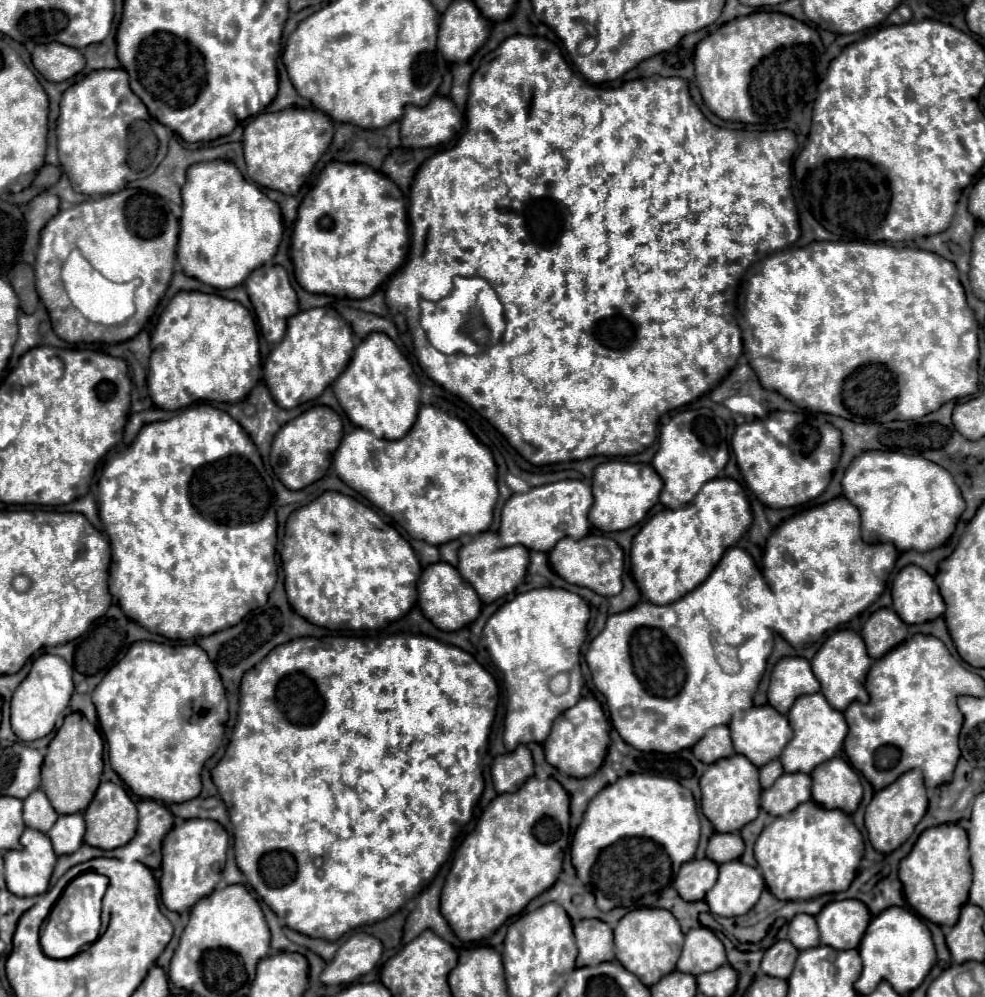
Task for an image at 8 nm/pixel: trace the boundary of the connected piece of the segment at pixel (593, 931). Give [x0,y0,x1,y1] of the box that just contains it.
[575,919,613,967]

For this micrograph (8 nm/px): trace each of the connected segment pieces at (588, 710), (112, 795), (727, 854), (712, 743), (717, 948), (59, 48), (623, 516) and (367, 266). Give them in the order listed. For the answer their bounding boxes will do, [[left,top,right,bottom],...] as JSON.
[[543,697,609,779],[85,781,137,851],[707,833,743,863],[693,725,735,763],[677,927,727,975],[31,43,85,81],[589,461,663,531],[291,161,407,299]]

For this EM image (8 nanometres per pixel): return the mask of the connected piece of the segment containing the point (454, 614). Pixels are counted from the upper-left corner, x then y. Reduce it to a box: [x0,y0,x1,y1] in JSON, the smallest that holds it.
[419,563,481,631]

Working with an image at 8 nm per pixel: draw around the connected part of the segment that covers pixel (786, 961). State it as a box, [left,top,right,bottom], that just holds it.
[761,941,799,979]

